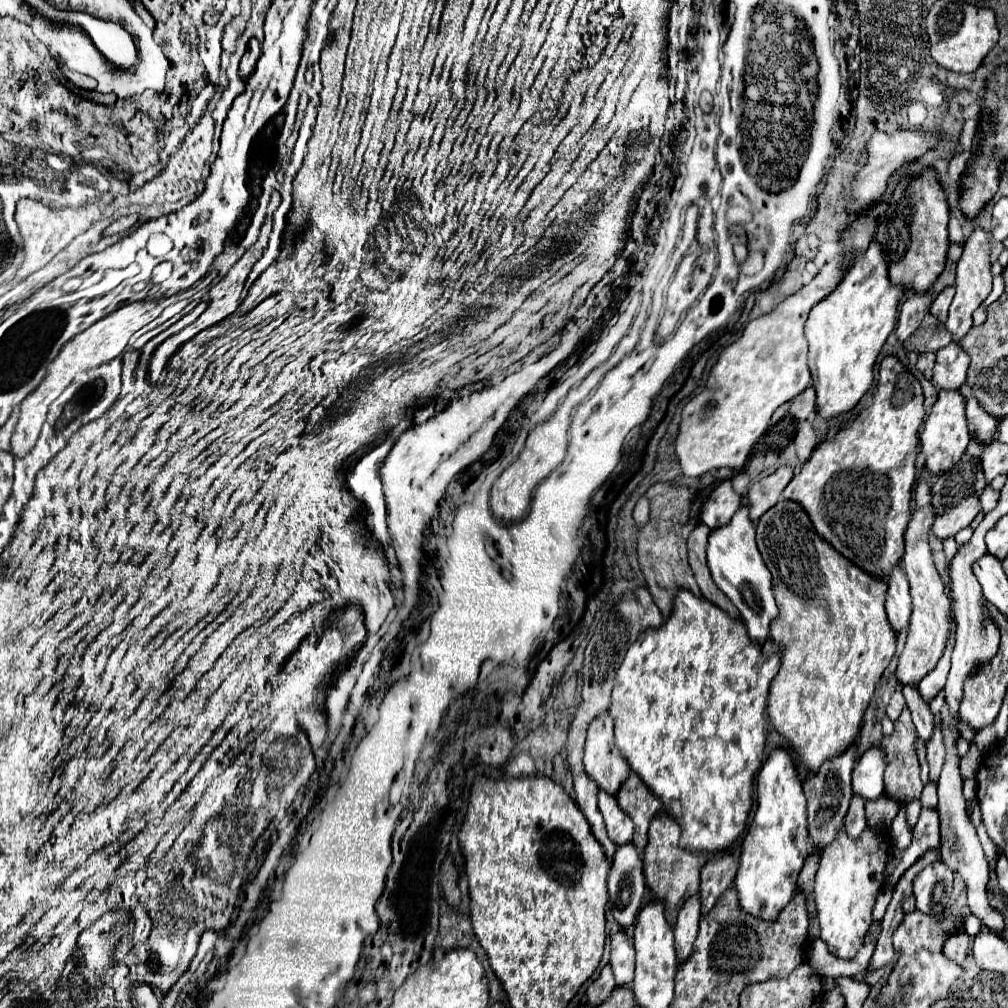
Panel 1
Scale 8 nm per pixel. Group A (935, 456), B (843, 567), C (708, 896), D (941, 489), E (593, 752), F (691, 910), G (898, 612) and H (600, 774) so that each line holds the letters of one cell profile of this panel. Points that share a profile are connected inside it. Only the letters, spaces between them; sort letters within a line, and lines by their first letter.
A
B
C
D
E H
F
G

